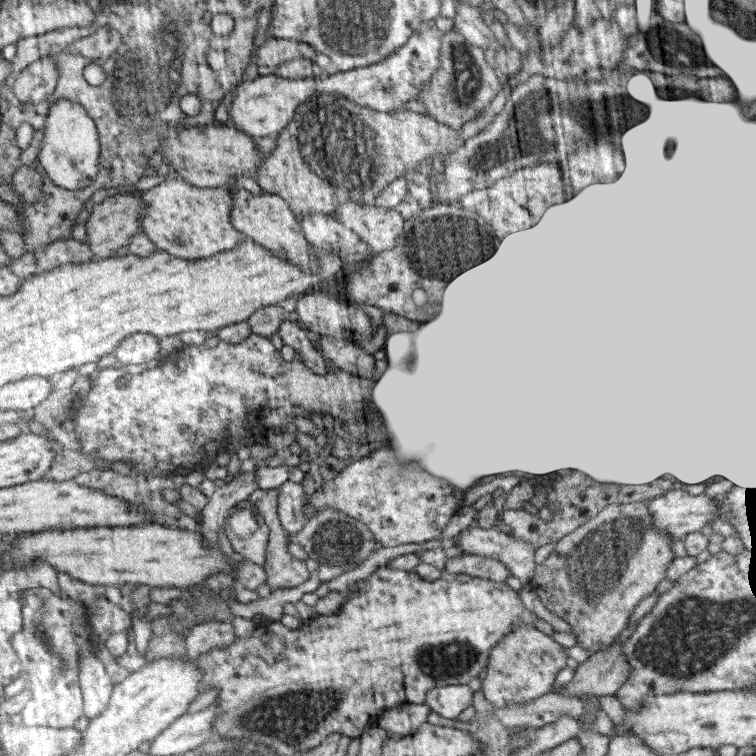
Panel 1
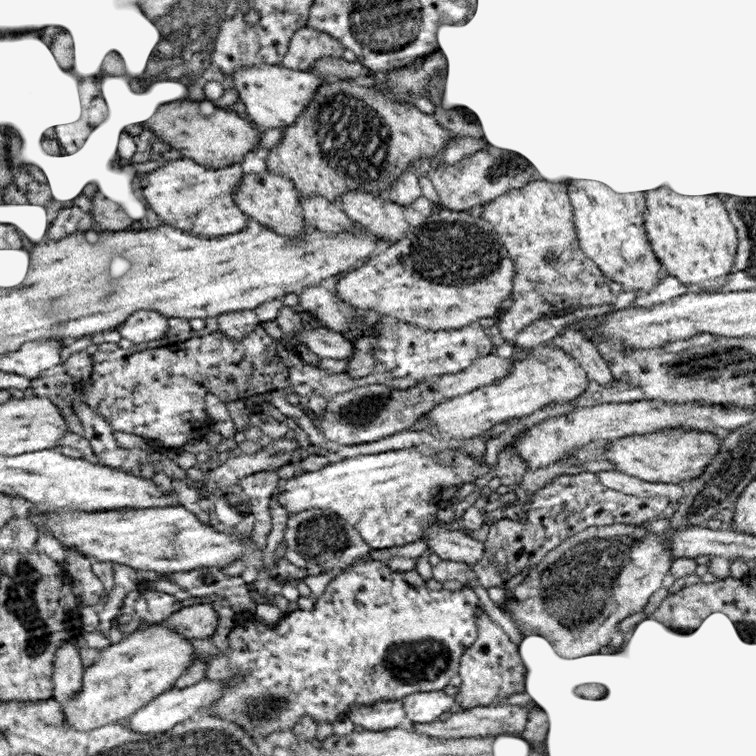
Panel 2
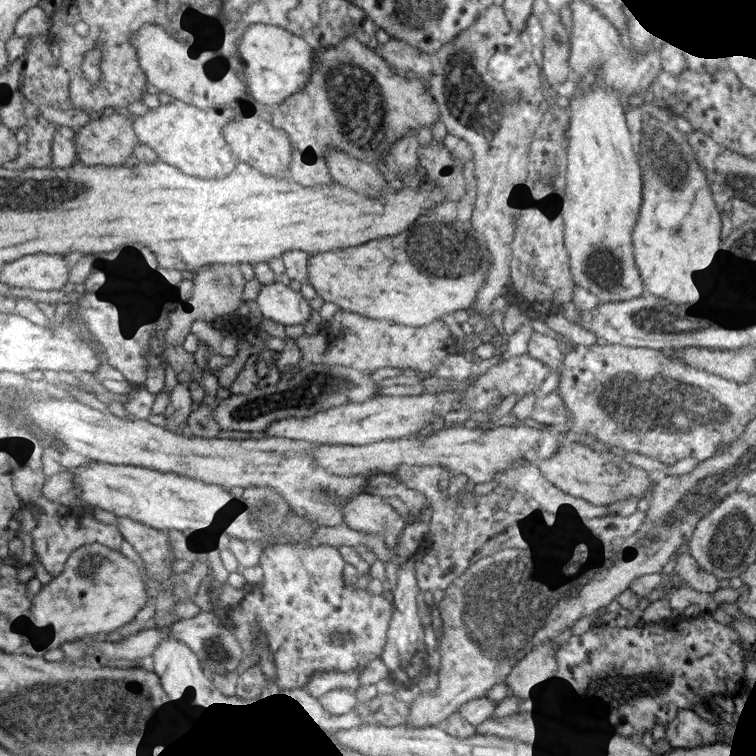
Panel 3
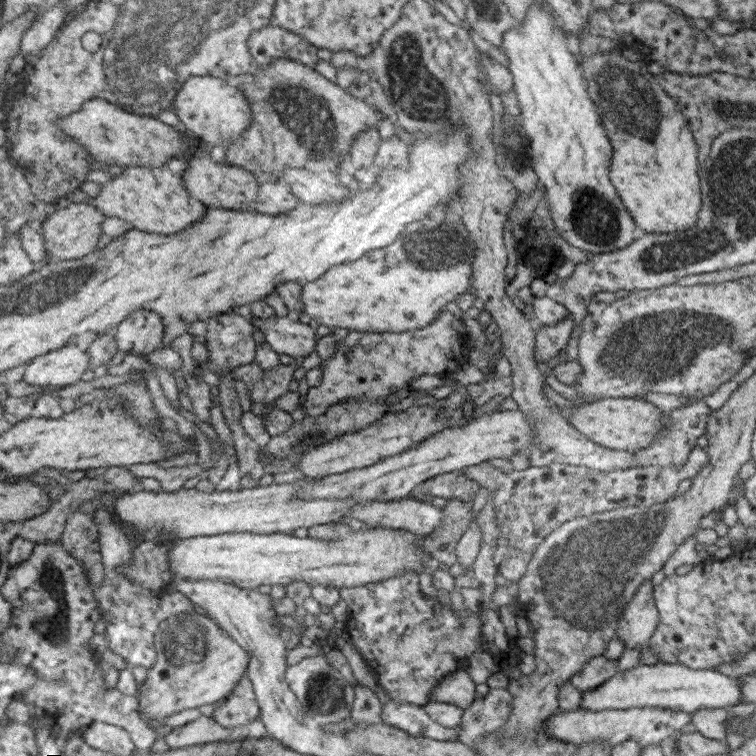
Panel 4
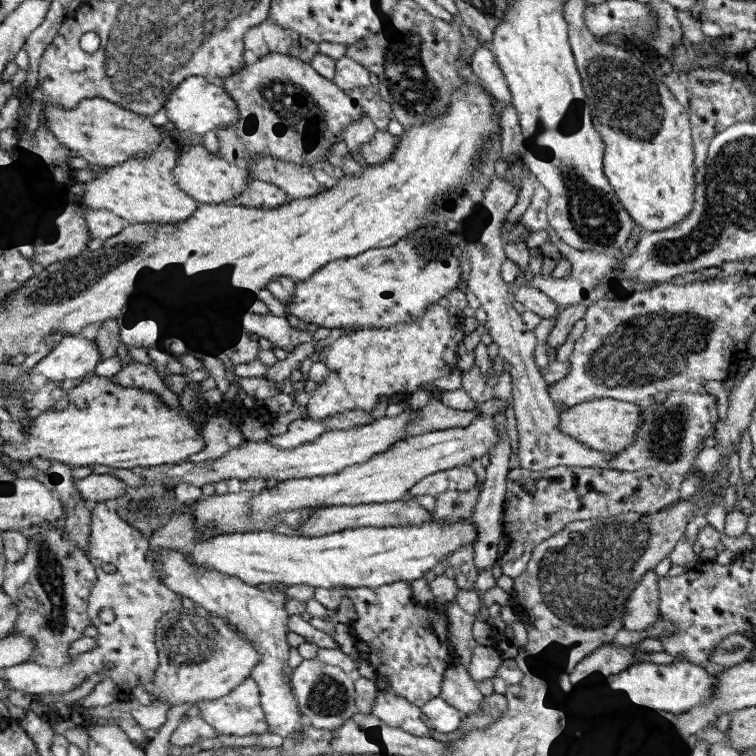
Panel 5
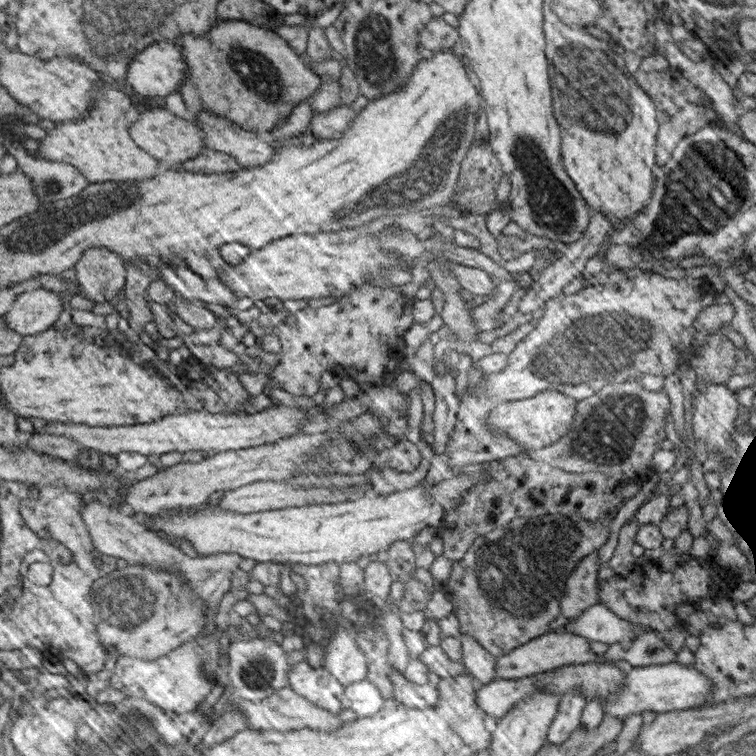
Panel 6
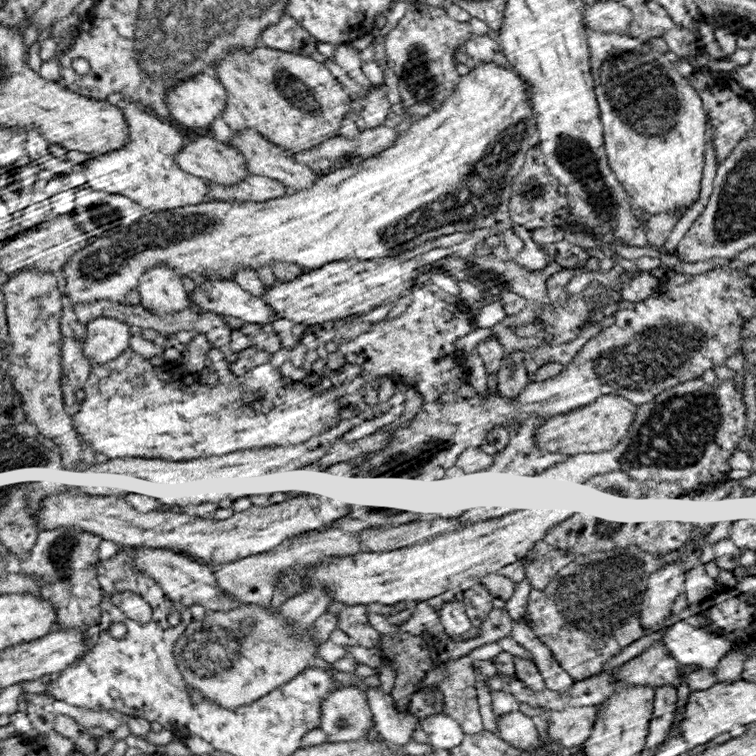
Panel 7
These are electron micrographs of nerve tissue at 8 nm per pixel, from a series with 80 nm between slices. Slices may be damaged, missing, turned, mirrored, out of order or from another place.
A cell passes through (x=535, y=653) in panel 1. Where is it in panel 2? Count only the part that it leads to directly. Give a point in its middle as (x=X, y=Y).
(x=491, y=669)

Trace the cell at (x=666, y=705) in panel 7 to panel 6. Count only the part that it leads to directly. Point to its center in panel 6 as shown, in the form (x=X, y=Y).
(x=567, y=720)

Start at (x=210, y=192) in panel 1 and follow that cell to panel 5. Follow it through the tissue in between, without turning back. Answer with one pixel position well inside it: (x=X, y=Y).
(x=139, y=192)

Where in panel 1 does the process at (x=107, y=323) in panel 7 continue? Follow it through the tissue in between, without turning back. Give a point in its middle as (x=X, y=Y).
(x=24, y=396)

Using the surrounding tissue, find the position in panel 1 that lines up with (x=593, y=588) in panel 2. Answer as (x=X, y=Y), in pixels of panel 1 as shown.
(x=610, y=569)

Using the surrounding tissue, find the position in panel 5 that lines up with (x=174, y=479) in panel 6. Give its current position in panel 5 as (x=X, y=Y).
(x=232, y=511)

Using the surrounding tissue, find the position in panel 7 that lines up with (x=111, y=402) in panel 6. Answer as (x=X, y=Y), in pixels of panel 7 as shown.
(x=181, y=438)

